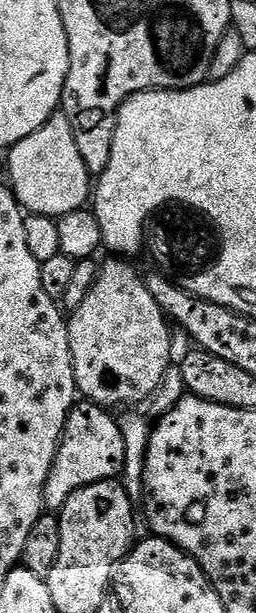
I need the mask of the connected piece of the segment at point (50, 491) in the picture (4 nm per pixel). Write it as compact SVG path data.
M88 401L78 402L71 409L51 473L47 473L45 505L50 512L60 512L79 489L108 479L116 480L120 476L125 467L125 442L120 422L109 415L112 414L106 408Z

